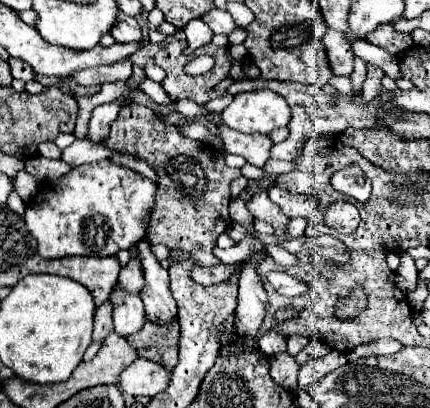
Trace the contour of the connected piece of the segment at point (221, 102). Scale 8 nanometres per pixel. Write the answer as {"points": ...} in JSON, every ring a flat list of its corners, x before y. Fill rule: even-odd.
{"points":[[225,94,225,96,209,101,204,105,204,108,211,114,219,114,223,112,223,108,225,108,231,100,233,100,233,96,227,96,227,94]]}

